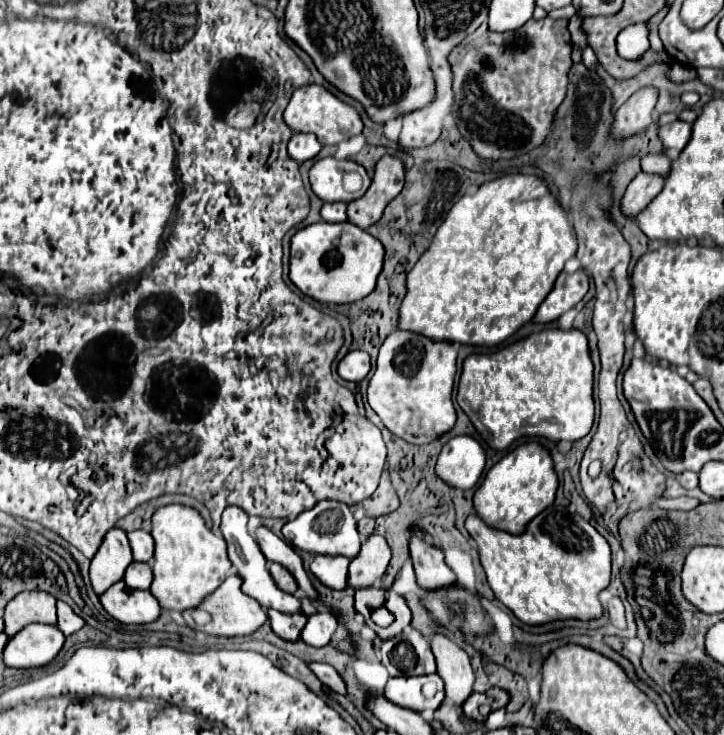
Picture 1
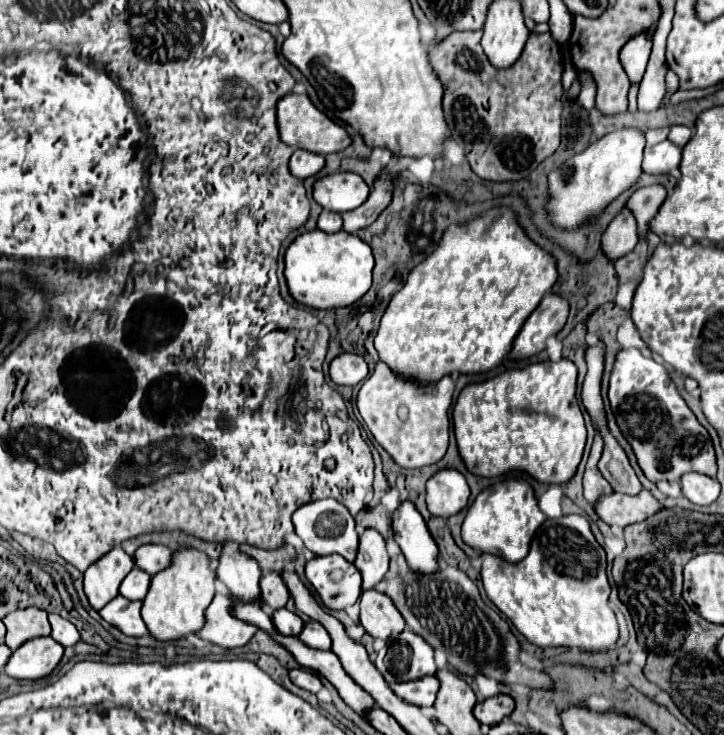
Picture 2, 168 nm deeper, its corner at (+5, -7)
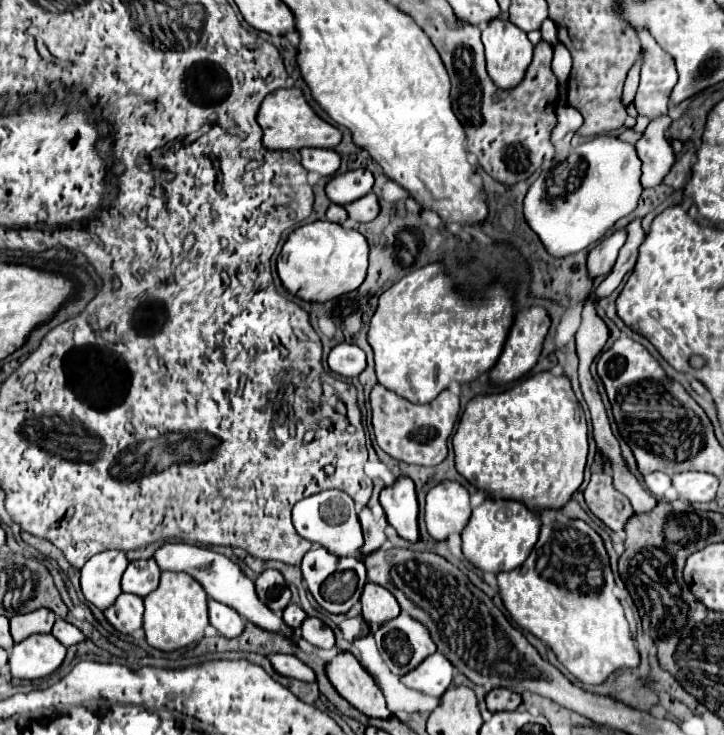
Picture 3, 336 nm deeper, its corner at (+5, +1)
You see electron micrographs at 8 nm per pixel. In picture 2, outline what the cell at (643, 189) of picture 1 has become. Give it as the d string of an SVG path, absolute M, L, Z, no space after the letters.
M623 208L623 212L605 230L601 240L601 252L605 254L607 260L615 262L621 256L629 254L637 242L639 242L639 234L637 234L635 218L629 212L629 208Z

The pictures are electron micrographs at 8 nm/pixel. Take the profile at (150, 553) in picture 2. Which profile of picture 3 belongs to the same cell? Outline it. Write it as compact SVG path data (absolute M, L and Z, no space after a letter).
M167 542L163 546L157 548L157 552L153 554L153 560L157 562L157 566L161 570L171 570L171 572L187 572L191 574L195 580L199 580L199 584L205 588L207 596L217 600L217 602L223 602L227 606L231 606L233 610L237 610L245 620L257 624L259 628L267 630L267 632L273 632L273 634L279 634L287 640L291 640L293 644L301 644L301 636L283 622L283 618L279 618L273 610L269 610L257 596L255 592L255 584L251 578L247 578L241 568L231 562L227 556L223 554L217 554L217 552L211 552L207 548L199 548L199 546L191 546L191 544L183 544L183 542Z

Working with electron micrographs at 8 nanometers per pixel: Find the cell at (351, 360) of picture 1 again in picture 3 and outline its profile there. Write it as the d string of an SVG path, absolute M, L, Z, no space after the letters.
M337 344L329 352L329 368L345 378L359 376L365 370L365 352L355 344Z

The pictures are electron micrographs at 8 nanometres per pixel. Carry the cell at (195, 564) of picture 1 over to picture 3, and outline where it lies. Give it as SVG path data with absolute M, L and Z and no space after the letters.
M161 572L159 586L149 592L145 602L145 618L143 618L143 630L145 638L153 648L159 650L175 650L181 646L187 646L191 642L197 642L207 624L207 594L203 586L189 574L183 572Z

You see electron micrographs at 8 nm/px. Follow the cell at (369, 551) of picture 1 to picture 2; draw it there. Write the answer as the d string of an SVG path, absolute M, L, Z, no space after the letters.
M365 528L359 540L359 552L353 562L363 576L363 590L373 588L383 580L389 568L389 554L385 550L385 540L375 528Z

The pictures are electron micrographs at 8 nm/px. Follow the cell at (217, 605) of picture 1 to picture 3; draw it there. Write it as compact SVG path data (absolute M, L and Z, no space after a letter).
M209 600L209 620L211 626L225 638L237 638L245 626L245 620L233 608L227 608L217 600Z

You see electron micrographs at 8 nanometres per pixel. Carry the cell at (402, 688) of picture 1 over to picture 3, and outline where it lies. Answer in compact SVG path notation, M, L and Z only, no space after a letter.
M435 652L427 660L423 660L423 664L419 664L419 668L405 674L401 678L401 682L407 688L413 688L417 692L441 698L443 692L449 688L451 678L453 678L451 662L443 654Z

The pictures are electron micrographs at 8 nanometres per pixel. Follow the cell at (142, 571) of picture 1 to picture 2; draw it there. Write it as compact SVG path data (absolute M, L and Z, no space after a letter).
M133 568L129 576L121 582L119 594L127 600L143 600L147 596L149 582L151 582L151 576L147 572L143 572L141 568Z

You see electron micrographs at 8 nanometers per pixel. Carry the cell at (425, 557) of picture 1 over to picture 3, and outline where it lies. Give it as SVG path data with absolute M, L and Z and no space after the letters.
M399 478L393 486L381 490L379 502L385 510L387 522L397 530L397 534L409 542L419 540L417 524L417 496L415 484L409 478Z

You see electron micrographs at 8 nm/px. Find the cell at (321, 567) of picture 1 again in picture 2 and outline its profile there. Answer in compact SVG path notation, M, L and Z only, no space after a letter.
M315 556L305 564L305 576L327 610L345 610L361 596L361 572L343 556Z

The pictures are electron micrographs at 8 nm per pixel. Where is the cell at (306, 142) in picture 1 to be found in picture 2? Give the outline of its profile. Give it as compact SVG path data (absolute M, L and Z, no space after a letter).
M295 150L289 162L291 174L305 180L309 176L315 176L317 172L321 172L325 166L325 158L319 154L311 154L307 150Z

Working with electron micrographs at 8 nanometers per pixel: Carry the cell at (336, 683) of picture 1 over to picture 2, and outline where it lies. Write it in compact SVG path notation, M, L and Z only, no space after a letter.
M303 668L289 670L289 678L291 678L291 682L293 682L295 686L299 686L299 688L303 688L303 690L309 690L309 692L313 692L313 694L317 694L317 692L323 688L319 676L313 674L313 672L309 672L309 670L303 670Z

